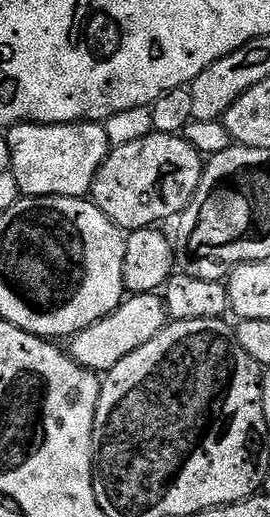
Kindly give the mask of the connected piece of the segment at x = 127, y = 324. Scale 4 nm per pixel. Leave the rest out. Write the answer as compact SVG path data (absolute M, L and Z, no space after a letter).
M158 292L130 294L112 314L76 333L69 341L68 354L80 366L105 374L112 370L112 366L116 366L116 362L128 358L132 350L140 350L144 342L152 342L152 338L156 338L156 334L160 334L167 323L166 301Z

